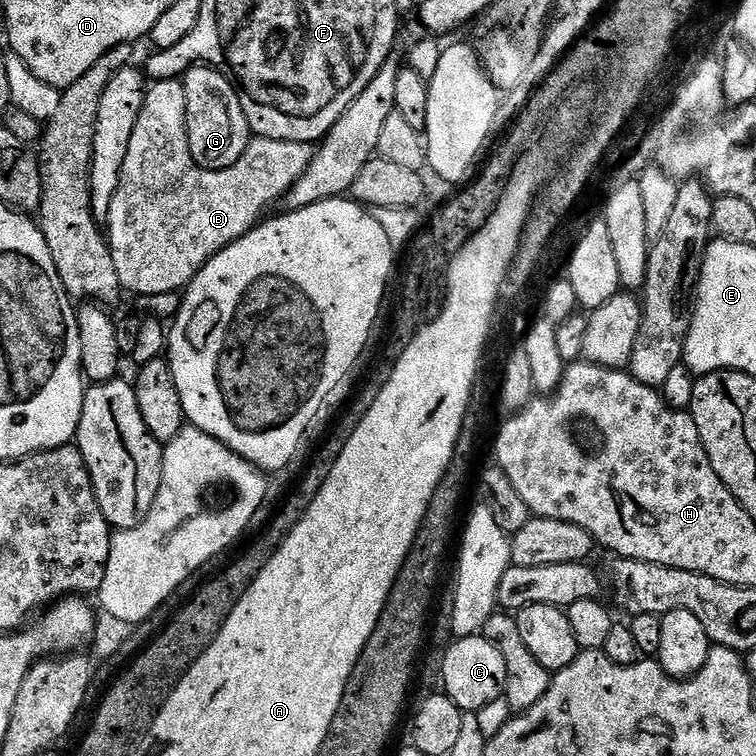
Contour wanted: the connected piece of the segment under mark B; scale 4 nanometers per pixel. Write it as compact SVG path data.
M155 81L144 93L142 114L138 114L138 126L134 126L130 150L126 150L126 162L122 162L118 190L114 194L114 202L110 202L106 221L108 249L114 258L114 270L118 270L121 289L125 293L133 292L136 298L187 289L210 257L243 238L265 219L264 211L271 204L279 205L283 201L302 178L306 166L310 166L313 151L313 145L302 142L253 138L248 142L246 154L242 154L234 166L221 172L200 168L190 154L181 81Z

